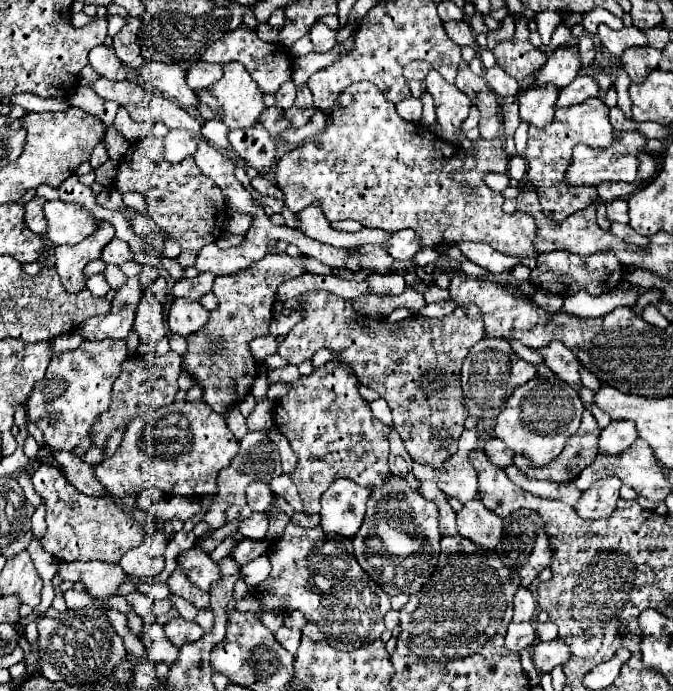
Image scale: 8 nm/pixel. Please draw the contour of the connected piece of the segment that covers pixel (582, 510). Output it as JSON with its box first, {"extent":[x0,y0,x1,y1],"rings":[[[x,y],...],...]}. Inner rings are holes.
{"extent":[575,477,621,519],"rings":[[[617,477],[595,481],[587,491],[581,493],[581,499],[575,505],[575,511],[583,519],[609,517],[617,507],[619,487],[621,487],[621,481]]]}

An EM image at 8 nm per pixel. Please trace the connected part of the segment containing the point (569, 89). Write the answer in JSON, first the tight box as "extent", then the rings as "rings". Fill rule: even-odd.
{"extent":[557,75,599,107],"rings":[[[579,75],[571,85],[563,87],[557,99],[557,107],[571,107],[589,97],[599,97],[599,85],[589,75]]]}

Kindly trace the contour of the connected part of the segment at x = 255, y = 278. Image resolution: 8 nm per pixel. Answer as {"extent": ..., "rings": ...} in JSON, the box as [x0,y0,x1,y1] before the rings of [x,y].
{"extent":[183,252,303,415],"rings":[[[268,252],[251,269],[235,277],[215,277],[213,293],[219,297],[219,307],[209,313],[203,333],[187,337],[187,355],[183,357],[183,371],[187,371],[197,385],[203,387],[203,399],[219,413],[225,415],[229,405],[239,403],[257,377],[257,363],[247,349],[247,343],[259,335],[269,333],[273,317],[273,303],[279,283],[301,275],[303,261],[289,255]]]}

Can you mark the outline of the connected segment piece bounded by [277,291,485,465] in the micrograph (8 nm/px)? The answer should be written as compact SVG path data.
M311 291L311 293L303 293L303 295L301 295L301 303L303 303L303 305L299 307L299 311L303 313L303 319L289 331L289 335L285 337L285 341L279 343L279 351L277 351L277 353L279 353L283 359L287 359L289 363L293 363L293 365L299 365L299 363L311 359L319 349L329 349L329 351L337 353L337 361L349 365L351 371L355 373L355 377L357 377L357 381L359 381L361 385L365 385L365 387L369 387L369 389L375 389L375 391L387 401L387 405L389 405L389 409L391 409L391 413L393 413L393 427L395 427L395 431L401 435L401 439L405 441L405 447L407 447L407 451L411 453L411 457L413 457L415 461L419 461L419 463L443 465L443 461L445 461L451 453L455 453L457 441L459 441L459 437L461 437L461 433L463 433L463 429L465 429L465 419L469 417L467 407L465 407L463 389L461 389L461 365L463 365L463 359L467 357L469 349L471 349L475 343L479 343L479 341L483 339L485 333L484 321L483 317L481 317L481 313L479 313L479 307L477 307L477 305L457 307L451 315L441 317L441 319L409 317L409 319L403 319L403 321L397 321L397 323L389 323L387 319L371 319L371 317L359 315L359 313L353 309L351 301L341 299L341 297L337 297L337 295L329 293L329 291Z

